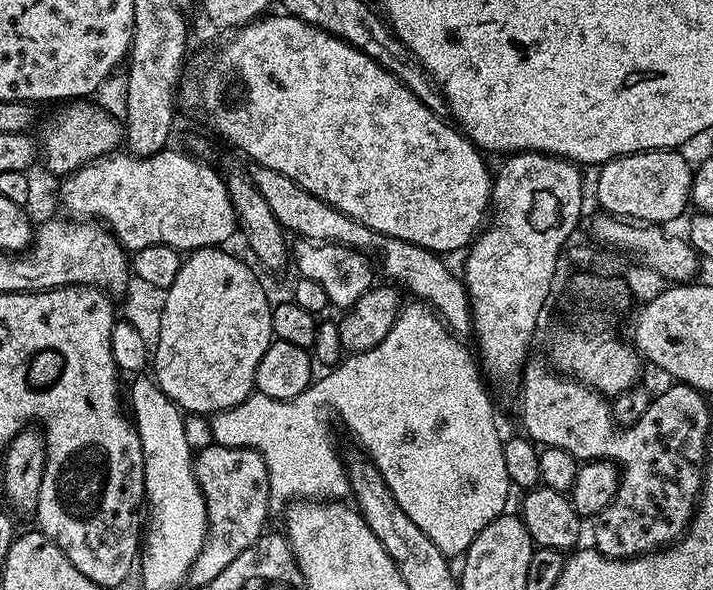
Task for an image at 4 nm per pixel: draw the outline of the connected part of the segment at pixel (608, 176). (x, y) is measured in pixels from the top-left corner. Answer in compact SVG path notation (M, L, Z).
M680 150L632 152L609 160L596 176L596 200L609 216L618 216L641 224L668 226L684 211L692 199L693 165Z

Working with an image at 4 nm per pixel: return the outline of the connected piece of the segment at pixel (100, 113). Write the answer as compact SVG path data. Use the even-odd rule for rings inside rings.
M72 102L61 112L56 112L44 125L41 123L38 135L38 152L42 164L56 175L56 178L70 176L84 164L90 164L102 156L115 153L122 144L122 124L104 108L95 108L92 102Z

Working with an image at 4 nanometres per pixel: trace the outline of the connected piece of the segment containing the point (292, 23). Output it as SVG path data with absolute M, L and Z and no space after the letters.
M265 14L258 20L245 24L243 28L233 31L227 37L228 41L217 50L213 56L208 56L196 68L196 76L200 80L185 79L182 84L182 96L188 99L188 104L196 108L200 104L200 112L204 120L225 140L233 144L240 152L249 156L252 164L261 164L270 170L278 170L278 174L286 174L298 186L302 186L310 194L322 198L330 206L342 210L350 218L362 222L362 226L370 226L370 230L380 232L384 236L402 238L406 242L414 242L418 246L430 249L437 254L449 254L467 249L478 233L485 227L486 217L490 212L492 203L493 173L488 172L484 165L485 157L481 149L477 148L463 132L457 130L451 123L445 122L441 117L435 116L402 82L398 82L378 62L374 62L364 52L351 48L336 36L323 32L320 28L302 22L297 16L279 14L272 16Z

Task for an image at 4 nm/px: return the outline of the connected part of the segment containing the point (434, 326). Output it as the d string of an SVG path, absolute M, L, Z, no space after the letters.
M423 302L408 303L405 303L400 308L399 315L393 325L390 326L390 330L382 342L378 342L376 346L365 352L353 352L345 355L339 364L335 365L331 370L325 371L328 373L321 380L320 377L313 379L312 383L308 385L308 389L302 394L298 394L289 400L275 400L266 394L256 392L247 396L238 406L228 408L224 412L215 413L210 420L213 438L215 443L227 448L254 448L262 454L262 458L266 462L268 477L270 478L270 494L268 498L273 513L283 513L287 505L298 500L343 501L350 492L348 470L342 456L340 460L335 446L332 445L332 436L328 433L328 416L324 413L325 404L326 407L333 408L340 415L341 422L356 435L357 442L365 448L361 449L376 463L382 478L386 482L386 486L390 486L390 494L394 494L398 506L402 506L402 510L406 510L406 514L410 514L410 522L414 522L414 526L418 526L418 530L422 530L422 534L426 534L426 538L430 538L430 542L434 542L434 546L438 546L438 550L442 550L445 556L460 558L468 551L468 547L472 545L476 535L490 522L494 522L496 516L501 515L507 509L504 507L508 504L510 483L503 457L505 441L502 437L500 438L500 432L496 429L496 416L492 413L492 400L488 397L488 392L484 389L483 382L480 381L481 369L478 367L477 357L473 353L473 357L468 353L467 346L460 341L463 339L457 333L450 332L447 324L427 304Z

